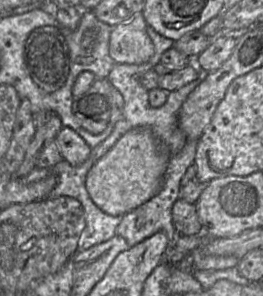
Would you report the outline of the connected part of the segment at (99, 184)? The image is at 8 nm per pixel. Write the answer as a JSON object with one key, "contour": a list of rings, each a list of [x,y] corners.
{"contour":[[[133,128],[92,166],[86,176],[86,189],[103,212],[124,216],[159,192],[169,158],[149,129]]]}

